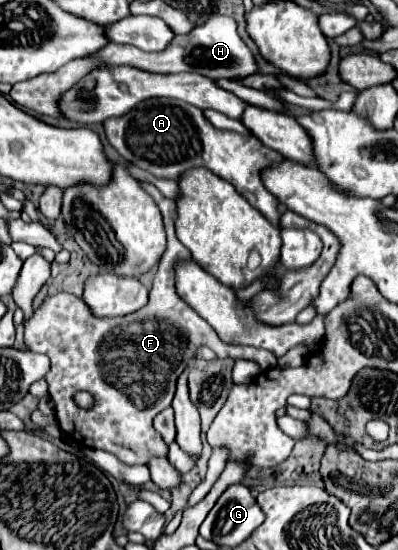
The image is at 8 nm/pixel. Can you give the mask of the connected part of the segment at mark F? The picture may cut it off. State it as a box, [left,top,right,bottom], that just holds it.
[25,183,277,465]

